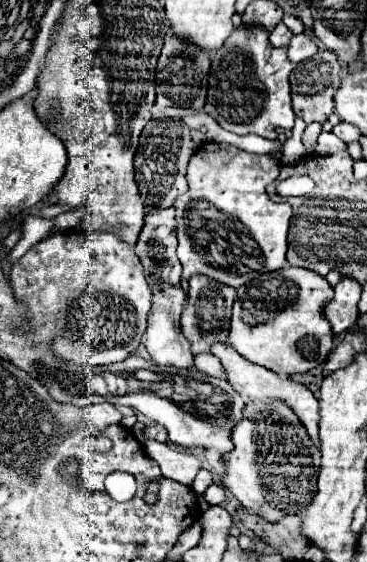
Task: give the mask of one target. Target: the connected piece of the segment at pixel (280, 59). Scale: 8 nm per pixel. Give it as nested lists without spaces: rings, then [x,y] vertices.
[[[256,28],[252,34],[246,30],[234,30],[232,36],[226,40],[220,52],[212,58],[212,68],[208,76],[208,96],[204,104],[204,112],[210,114],[224,130],[230,130],[234,134],[258,134],[262,138],[274,140],[276,128],[292,128],[294,126],[294,112],[290,102],[290,84],[288,76],[292,72],[294,64],[286,56],[286,48],[274,48],[268,42],[268,34],[260,28]]]

